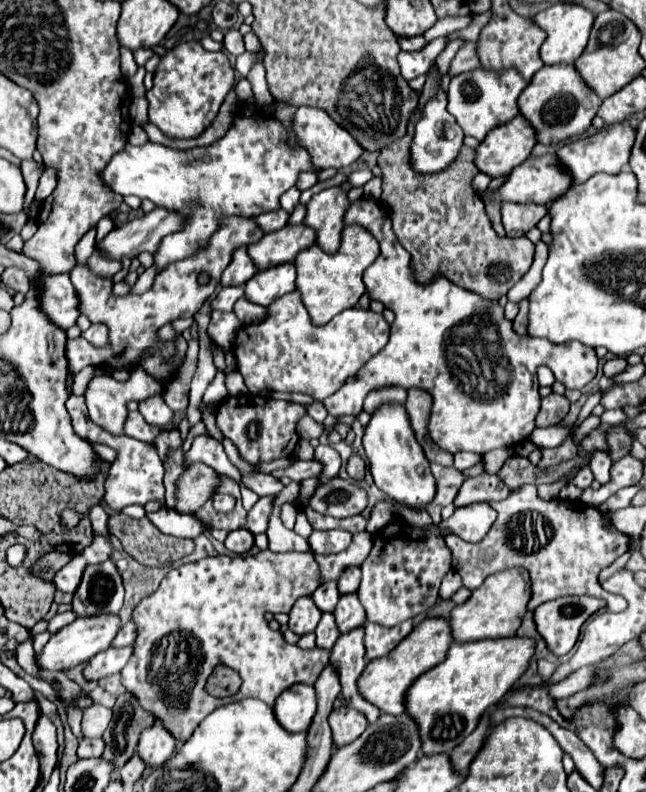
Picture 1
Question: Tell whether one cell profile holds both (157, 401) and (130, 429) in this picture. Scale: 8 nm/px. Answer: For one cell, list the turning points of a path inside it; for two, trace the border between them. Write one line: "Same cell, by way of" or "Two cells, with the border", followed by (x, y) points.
Two cells, with the border (138, 410), (139, 413), (141, 413), (141, 415), (143, 415), (143, 417), (151, 425), (154, 425), (158, 428), (162, 428)

